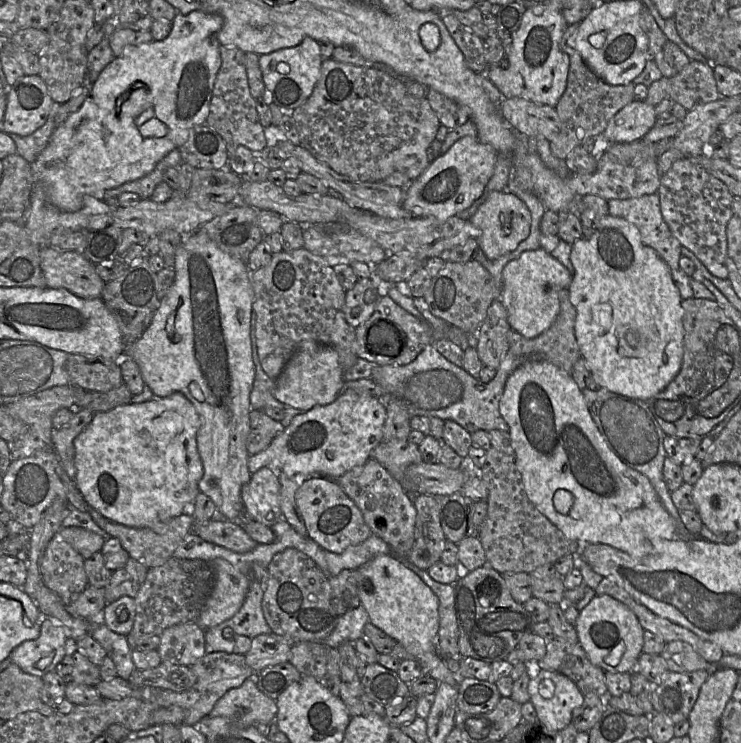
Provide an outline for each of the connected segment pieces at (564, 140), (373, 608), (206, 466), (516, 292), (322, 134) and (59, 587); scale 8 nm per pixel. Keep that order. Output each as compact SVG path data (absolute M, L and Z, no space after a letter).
M562 42L562 49L570 58L570 67L566 89L555 107L561 120L561 129L558 135L550 140L550 149L563 161L575 147L581 146L589 137L602 134L609 121L624 106L635 100L635 84L610 85L588 67L577 50L564 42Z
M378 555L357 570L358 594L370 623L402 644L412 658L418 661L424 674L440 683L458 687L463 678L448 669L437 653L439 601L435 593L396 555Z
M202 230L187 235L183 238L182 243L175 252L174 264L175 278L173 285L166 296L160 300L159 307L153 315L150 324L134 343L127 343L124 354L127 358L132 359L139 367L145 387L151 390L154 396L165 398L173 393L183 394L195 407L200 416L200 428L197 433L197 447L203 463L203 477L199 481L198 487L201 492L209 496L218 510L220 510L229 521L238 522L238 517L244 507L241 491L252 476L248 468L249 453L247 450L247 439L250 433L250 393L255 380L255 365L252 358L251 344L251 315L252 304L254 302L254 291L251 283L251 274L248 267L238 258L222 251L215 242Z
M543 249L524 251L510 261L503 270L501 300L511 329L527 339L536 338L548 330L560 311L560 289L568 291L571 281L569 270Z
M333 58L324 59L322 61L321 76L312 94L304 104L291 112L291 116L299 132L301 147L306 149L315 159L334 172L359 182L383 182L384 179L394 172L404 174L411 182L415 181L430 164L426 151L436 138L436 134L441 125L439 118L431 108L427 98L416 98L410 95L405 84L398 79L372 66L355 66L337 62Z
M59 532L51 539L45 550L40 563L42 580L61 598L63 603L71 604L89 585L84 560L81 554L59 536Z

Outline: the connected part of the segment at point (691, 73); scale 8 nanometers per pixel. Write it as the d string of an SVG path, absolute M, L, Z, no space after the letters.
M691 60L677 75L668 78L668 97L688 111L721 99L713 69L706 63Z

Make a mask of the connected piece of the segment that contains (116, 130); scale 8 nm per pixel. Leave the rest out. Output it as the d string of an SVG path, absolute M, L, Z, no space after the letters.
M198 10L185 15L177 12L172 20L172 24L172 30L164 40L153 40L139 45L125 46L121 55L115 57L114 60L102 70L96 81L90 86L88 97L79 110L72 113L56 127L46 147L38 155L37 159L31 163L34 184L37 182L44 187L49 201L54 206L63 211L76 212L82 208L86 196L104 199L105 191L146 176L155 169L158 162L169 152L178 149L188 140L190 132L195 126L206 122L210 111L214 83L221 67L218 33L223 26L223 18L219 14L210 14Z

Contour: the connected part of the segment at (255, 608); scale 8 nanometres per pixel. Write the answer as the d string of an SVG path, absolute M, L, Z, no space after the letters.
M251 580L246 598L240 610L230 619L222 623L222 629L229 627L235 635L254 638L260 634L271 634L261 607L264 594L260 582Z

